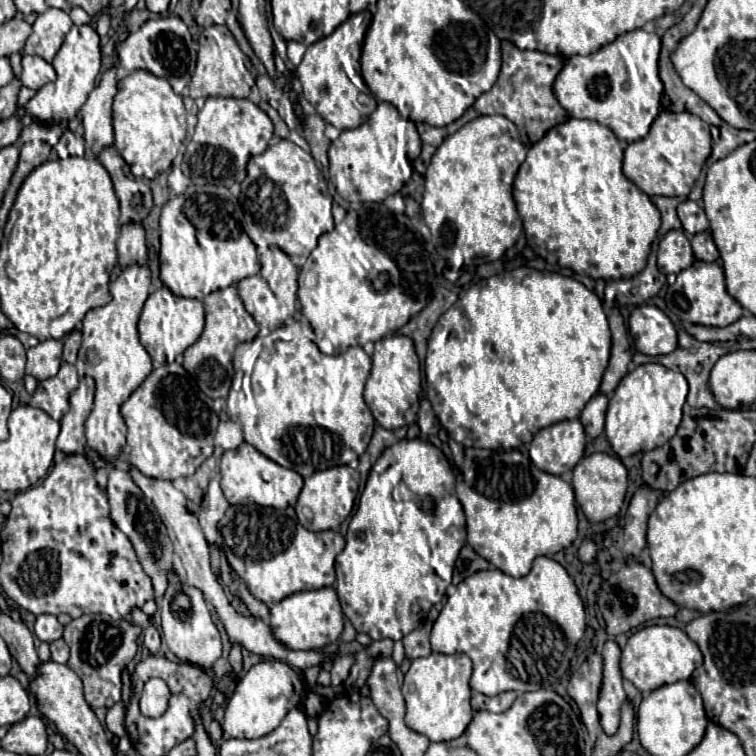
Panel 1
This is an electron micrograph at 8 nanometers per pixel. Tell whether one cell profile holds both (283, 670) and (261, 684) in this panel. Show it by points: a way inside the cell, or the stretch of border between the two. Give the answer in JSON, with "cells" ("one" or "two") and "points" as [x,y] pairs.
{"cells":"one","points":[[274,682]]}

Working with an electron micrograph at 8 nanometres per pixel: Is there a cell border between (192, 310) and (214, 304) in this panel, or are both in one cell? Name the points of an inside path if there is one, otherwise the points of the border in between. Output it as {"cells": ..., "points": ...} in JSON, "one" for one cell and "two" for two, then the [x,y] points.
{"cells":"two","points":[[183,354],[184,351],[188,349],[190,345],[193,345],[198,340],[198,337],[200,337],[202,331],[204,330],[205,309],[202,300]]}

